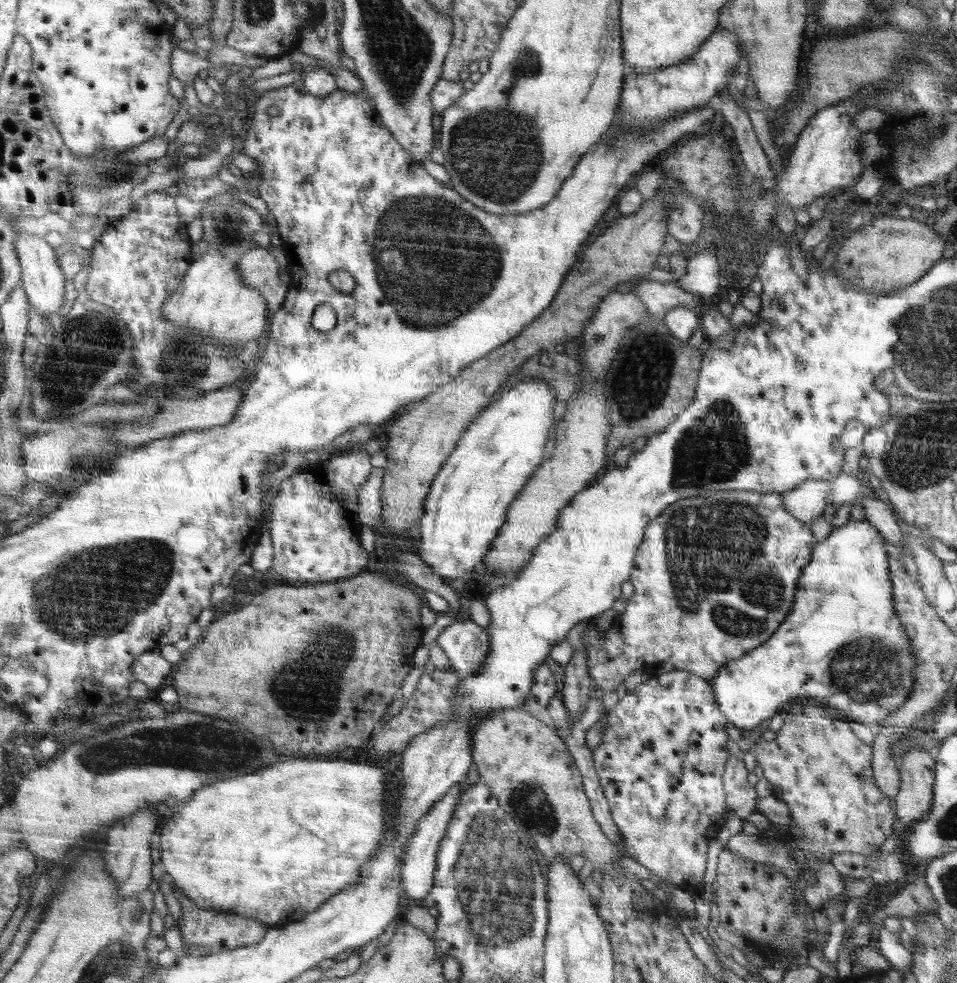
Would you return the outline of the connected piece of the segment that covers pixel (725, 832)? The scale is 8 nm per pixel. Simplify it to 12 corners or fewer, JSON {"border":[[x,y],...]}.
{"border":[[727,812],[725,826],[707,846],[703,890],[693,896],[695,922],[709,924],[711,882],[717,874],[717,856],[737,834],[743,818]]}

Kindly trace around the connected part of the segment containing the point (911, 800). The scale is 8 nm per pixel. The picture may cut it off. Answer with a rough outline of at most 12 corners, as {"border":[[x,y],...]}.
{"border":[[917,748],[901,758],[895,816],[913,830],[933,808],[937,762]]}

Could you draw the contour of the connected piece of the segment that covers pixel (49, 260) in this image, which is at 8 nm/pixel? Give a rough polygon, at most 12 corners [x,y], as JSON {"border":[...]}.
{"border":[[19,232],[15,252],[31,304],[55,320],[65,274],[45,236]]}

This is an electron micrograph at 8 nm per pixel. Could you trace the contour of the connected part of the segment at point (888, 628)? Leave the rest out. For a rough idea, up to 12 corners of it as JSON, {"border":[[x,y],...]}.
{"border":[[849,520],[709,684],[739,730],[805,698],[875,724],[915,664],[883,544]]}

